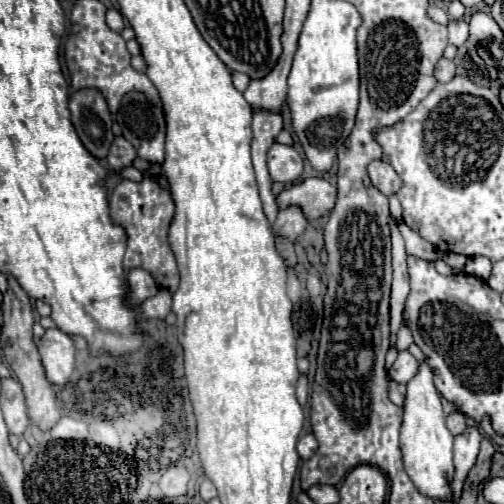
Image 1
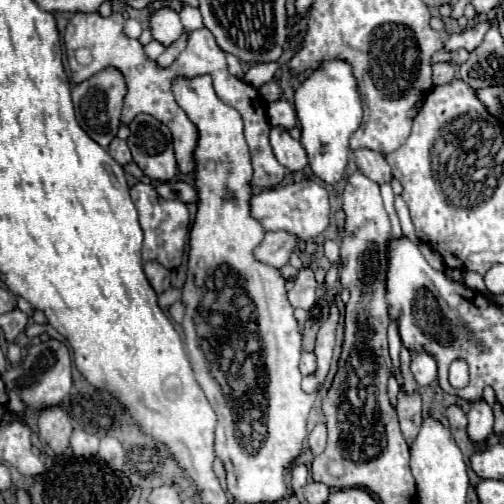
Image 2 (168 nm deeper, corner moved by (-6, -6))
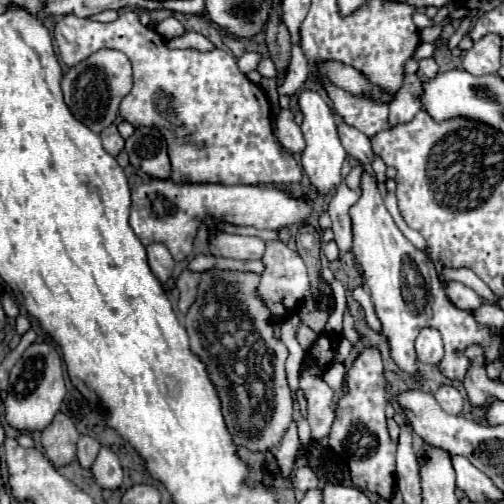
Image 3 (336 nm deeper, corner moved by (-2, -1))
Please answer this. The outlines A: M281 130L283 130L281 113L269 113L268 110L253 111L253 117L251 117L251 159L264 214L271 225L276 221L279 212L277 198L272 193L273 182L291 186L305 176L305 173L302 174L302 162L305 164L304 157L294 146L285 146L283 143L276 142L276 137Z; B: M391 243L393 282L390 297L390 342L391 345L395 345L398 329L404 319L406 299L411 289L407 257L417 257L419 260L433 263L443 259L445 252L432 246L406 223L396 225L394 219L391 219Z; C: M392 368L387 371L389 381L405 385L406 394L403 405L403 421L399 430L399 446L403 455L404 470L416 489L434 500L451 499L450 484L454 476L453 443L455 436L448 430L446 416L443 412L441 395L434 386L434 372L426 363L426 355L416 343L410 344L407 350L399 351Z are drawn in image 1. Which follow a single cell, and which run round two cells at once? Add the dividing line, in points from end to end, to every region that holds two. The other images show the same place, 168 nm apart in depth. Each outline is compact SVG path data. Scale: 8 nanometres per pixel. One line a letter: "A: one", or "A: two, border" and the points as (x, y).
A: two, border (275, 140), (266, 152), (266, 167), (273, 181)
B: two, border (398, 225), (404, 249), (408, 255)
C: two, border (407, 349), (417, 361), (417, 369), (413, 376), (404, 384)

